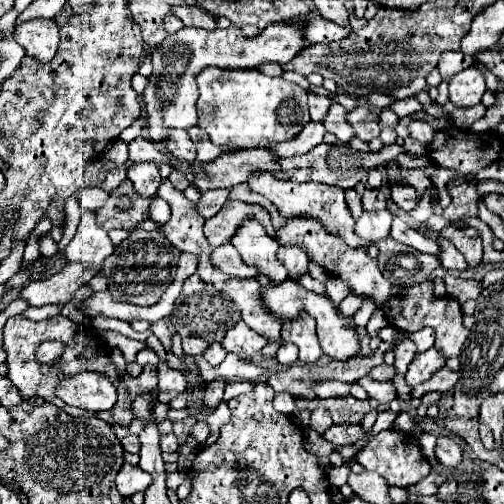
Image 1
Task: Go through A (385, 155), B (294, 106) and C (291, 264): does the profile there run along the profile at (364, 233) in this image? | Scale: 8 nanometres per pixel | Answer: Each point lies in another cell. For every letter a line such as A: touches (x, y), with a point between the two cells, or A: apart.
A: apart
B: apart
C: apart

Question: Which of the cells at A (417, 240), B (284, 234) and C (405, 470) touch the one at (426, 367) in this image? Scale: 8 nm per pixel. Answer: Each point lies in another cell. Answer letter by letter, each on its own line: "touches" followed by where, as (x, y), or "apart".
A: apart
B: touches (440, 353)
C: apart

